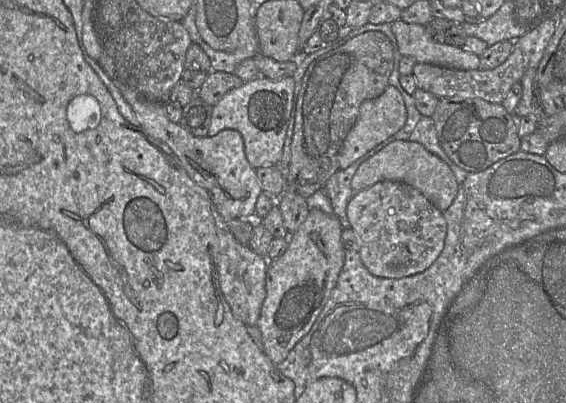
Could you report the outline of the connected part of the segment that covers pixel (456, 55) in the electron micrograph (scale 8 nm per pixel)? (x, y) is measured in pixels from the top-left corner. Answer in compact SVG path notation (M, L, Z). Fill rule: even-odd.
M394 21L392 32L402 56L413 57L419 63L428 63L458 70L479 69L480 58L459 46L437 43L427 32L426 26Z

